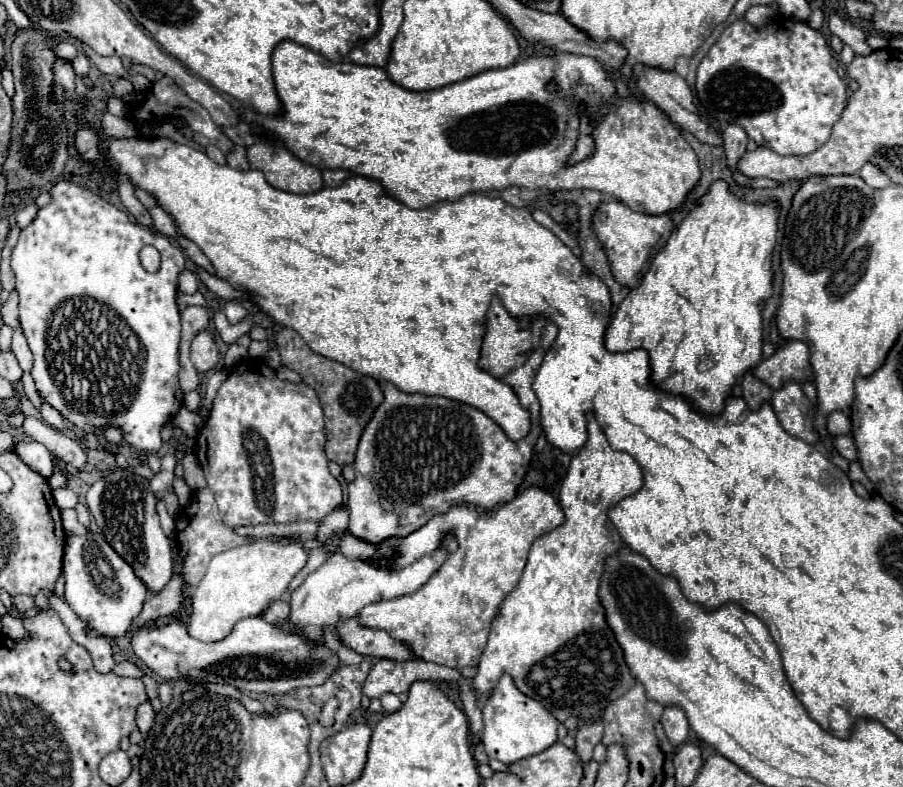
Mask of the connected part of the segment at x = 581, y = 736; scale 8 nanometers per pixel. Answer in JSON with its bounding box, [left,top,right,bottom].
[575,722,603,764]

